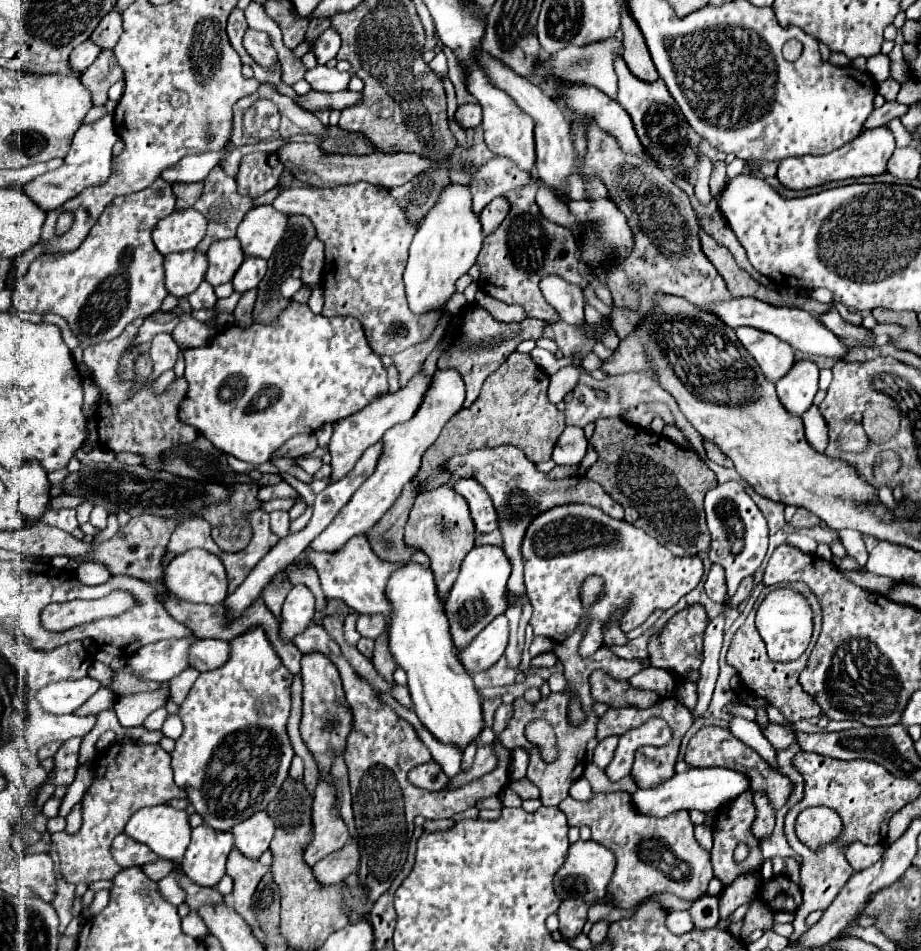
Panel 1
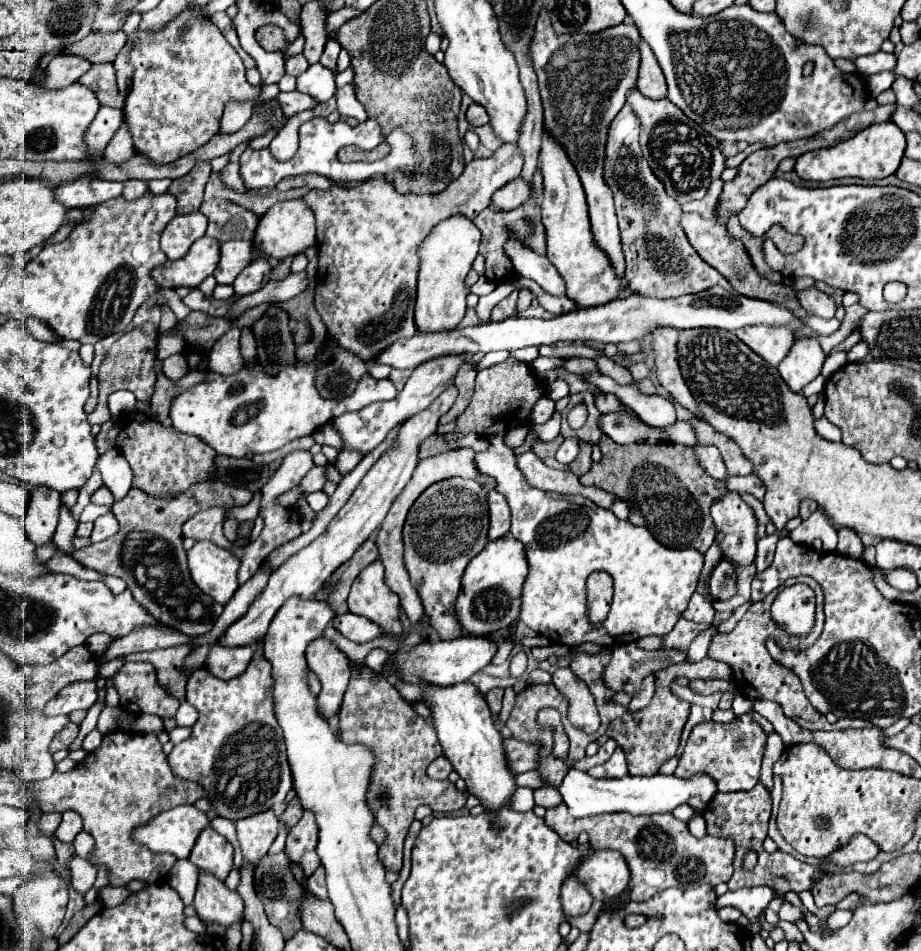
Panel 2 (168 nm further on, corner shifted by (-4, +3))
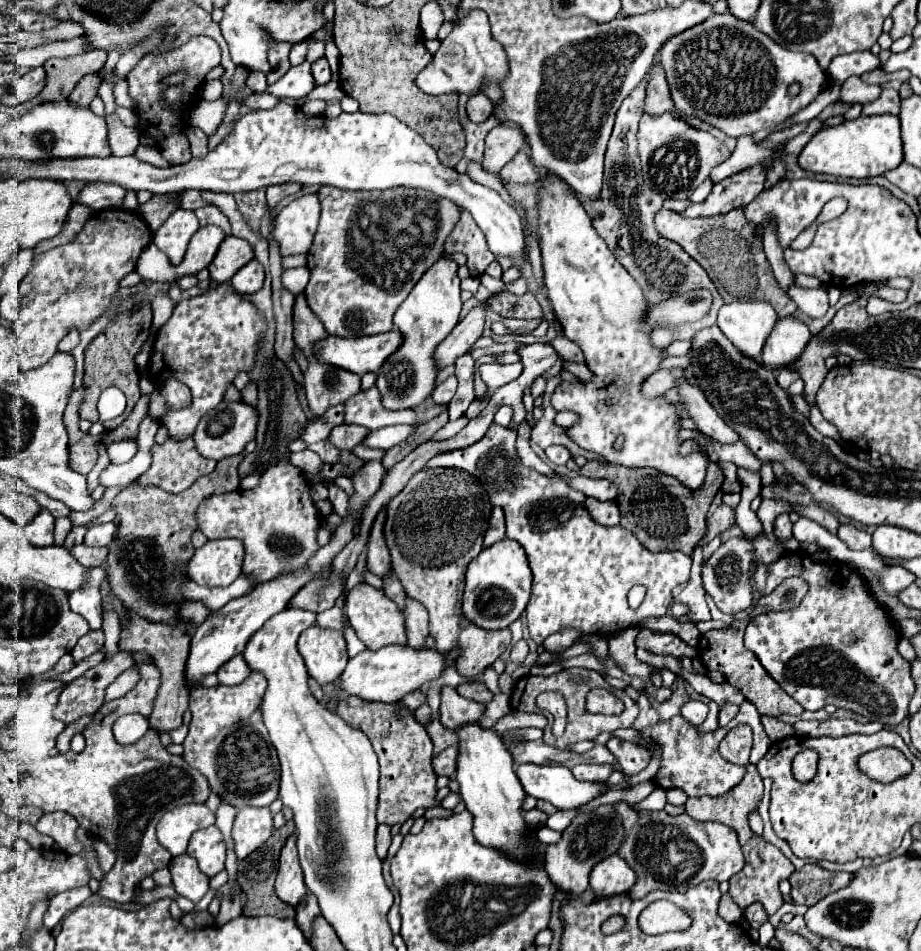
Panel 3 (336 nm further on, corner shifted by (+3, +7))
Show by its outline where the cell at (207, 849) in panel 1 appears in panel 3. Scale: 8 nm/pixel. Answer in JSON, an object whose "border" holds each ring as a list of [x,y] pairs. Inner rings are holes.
{"border":[[[215,825],[197,831],[187,847],[187,855],[199,861],[199,867],[209,877],[225,869],[225,841]]]}

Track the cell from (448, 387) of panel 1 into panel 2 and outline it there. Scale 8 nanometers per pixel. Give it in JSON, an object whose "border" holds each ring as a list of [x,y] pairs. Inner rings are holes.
{"border":[[[448,387],[444,393],[438,395],[438,399],[422,413],[416,413],[414,417],[410,417],[394,447],[390,451],[386,451],[372,467],[370,471],[364,475],[364,479],[360,481],[360,485],[356,487],[356,491],[352,493],[352,497],[348,499],[348,503],[338,511],[338,515],[330,521],[330,525],[326,527],[326,531],[314,539],[308,547],[300,549],[294,557],[290,557],[290,561],[286,561],[286,565],[282,565],[282,569],[276,569],[270,575],[270,581],[266,583],[266,587],[262,589],[262,593],[252,601],[252,605],[248,607],[248,611],[234,621],[218,639],[220,645],[224,647],[242,647],[242,645],[252,645],[256,641],[260,641],[266,631],[268,625],[272,621],[272,617],[276,615],[276,611],[286,603],[286,599],[290,599],[292,595],[298,595],[302,599],[312,599],[314,593],[324,585],[324,581],[342,565],[346,563],[356,549],[372,535],[378,531],[378,527],[382,525],[394,497],[398,497],[398,493],[402,493],[404,485],[410,481],[416,465],[418,465],[418,445],[430,437],[432,433],[436,433],[438,427],[438,419],[454,405],[458,395],[456,387]]]}

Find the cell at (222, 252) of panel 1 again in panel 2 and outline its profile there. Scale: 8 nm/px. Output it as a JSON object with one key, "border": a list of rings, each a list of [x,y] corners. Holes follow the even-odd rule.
{"border":[[[226,241],[222,243],[220,263],[214,271],[214,277],[220,285],[232,285],[240,271],[254,259],[252,241]]]}

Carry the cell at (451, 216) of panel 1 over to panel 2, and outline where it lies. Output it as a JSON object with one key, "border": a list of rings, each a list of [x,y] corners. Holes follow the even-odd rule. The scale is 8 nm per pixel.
{"border":[[[450,217],[434,227],[434,233],[422,243],[420,257],[420,273],[418,273],[418,299],[414,307],[414,323],[416,329],[422,333],[428,331],[452,331],[466,315],[466,297],[471,294],[483,296],[491,293],[496,284],[481,276],[471,287],[466,287],[464,279],[472,269],[472,261],[478,255],[478,241],[480,241],[478,227],[466,217]]]}

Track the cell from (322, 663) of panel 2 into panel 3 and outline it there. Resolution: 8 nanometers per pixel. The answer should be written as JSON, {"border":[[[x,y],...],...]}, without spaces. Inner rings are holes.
{"border":[[[309,627],[299,637],[299,653],[309,669],[309,675],[317,679],[317,683],[329,685],[343,673],[343,665],[347,665],[347,645],[345,637],[339,631]]]}

